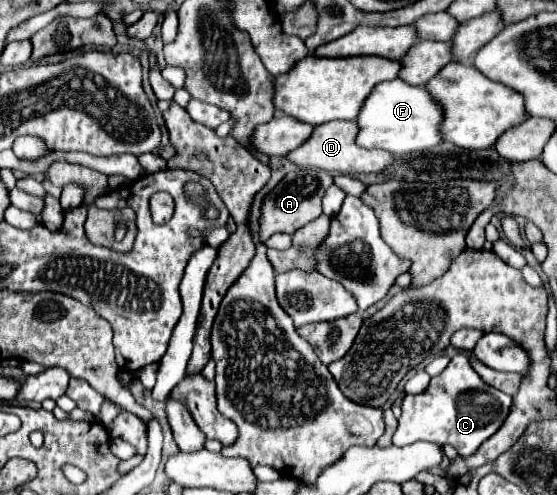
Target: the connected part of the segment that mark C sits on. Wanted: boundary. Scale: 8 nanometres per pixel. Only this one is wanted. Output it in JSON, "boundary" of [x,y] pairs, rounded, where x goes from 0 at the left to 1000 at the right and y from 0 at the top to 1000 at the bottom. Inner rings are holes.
{"boundary":[[[822,713],[811,721],[804,741],[776,762],[768,786],[758,798],[729,798],[722,810],[722,842],[715,846],[715,867],[707,875],[707,899],[732,899],[747,891],[776,891],[786,899],[815,899],[822,919],[840,923],[847,919],[876,883],[883,883],[898,859],[905,855],[912,826],[919,818],[919,802],[894,790],[880,786],[858,754],[844,741],[840,721],[833,713]],[[876,786],[880,794],[865,794]],[[826,798],[837,798],[833,810],[826,810]]]}

